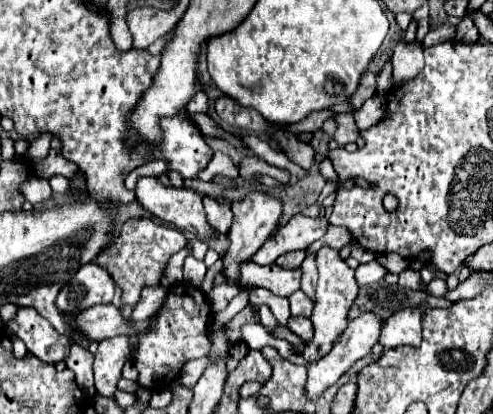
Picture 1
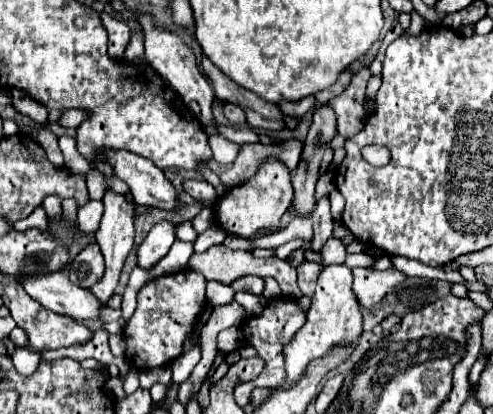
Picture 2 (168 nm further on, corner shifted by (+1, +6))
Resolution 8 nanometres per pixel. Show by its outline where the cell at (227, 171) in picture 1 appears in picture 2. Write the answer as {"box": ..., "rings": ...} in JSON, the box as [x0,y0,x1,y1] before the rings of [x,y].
{"box":[210,135,238,165],"rings":[[[212,135],[210,139],[210,147],[214,151],[214,159],[220,163],[220,165],[230,165],[236,159],[238,155],[238,145],[220,137],[220,135]]]}

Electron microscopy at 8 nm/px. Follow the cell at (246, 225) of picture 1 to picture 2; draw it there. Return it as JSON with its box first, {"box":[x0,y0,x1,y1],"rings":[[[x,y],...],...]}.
{"box":[216,159,294,237],"rings":[[[276,159],[264,161],[254,177],[246,181],[240,187],[232,187],[222,199],[216,203],[216,221],[226,229],[228,233],[250,237],[260,229],[270,229],[274,223],[278,225],[282,213],[292,205],[294,191],[290,183],[290,171]]]}

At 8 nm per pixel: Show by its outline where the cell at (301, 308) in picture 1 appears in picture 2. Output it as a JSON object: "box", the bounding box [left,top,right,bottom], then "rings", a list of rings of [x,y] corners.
{"box":[298,261,322,297],"rings":[[[304,261],[302,265],[298,265],[298,287],[304,297],[314,295],[314,285],[316,285],[320,269],[322,267],[318,263],[310,263],[310,261]]]}

